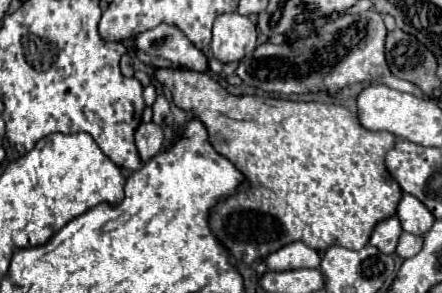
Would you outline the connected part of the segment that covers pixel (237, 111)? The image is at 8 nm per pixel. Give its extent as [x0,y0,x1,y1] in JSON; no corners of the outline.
[155,68,403,264]

